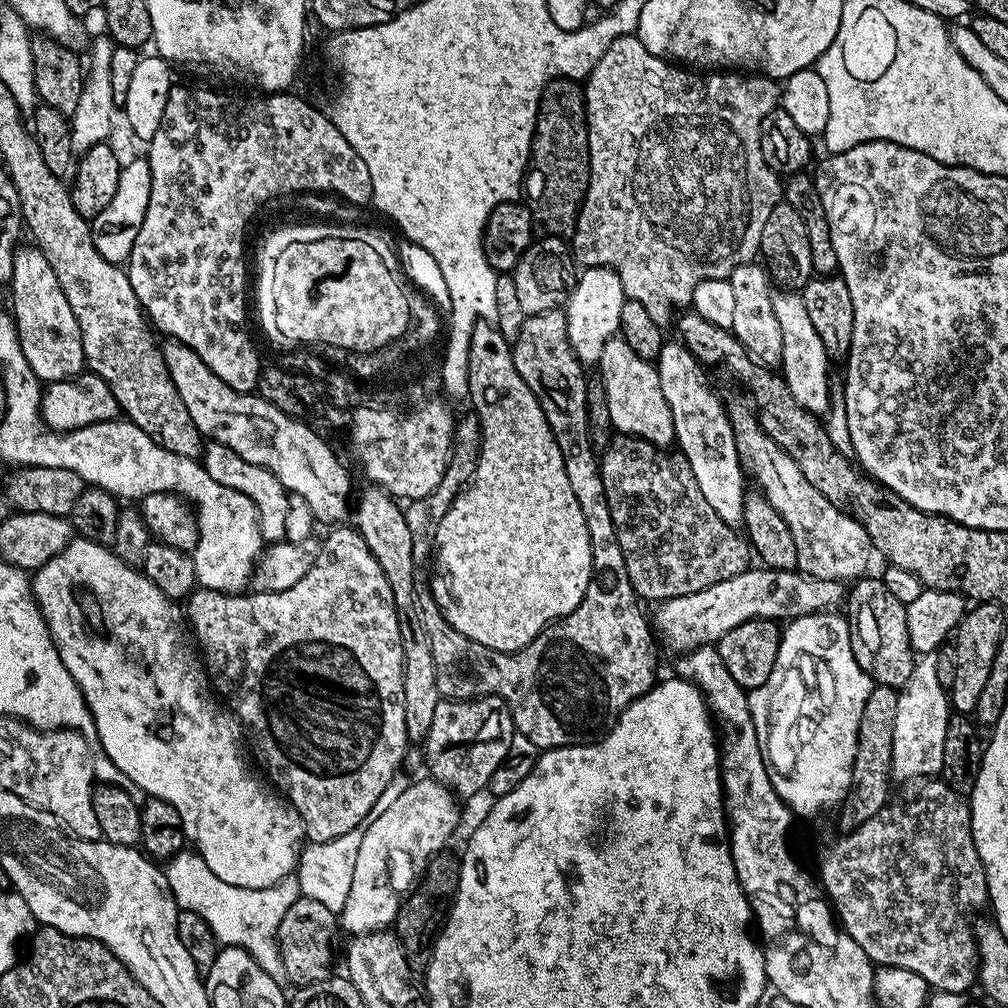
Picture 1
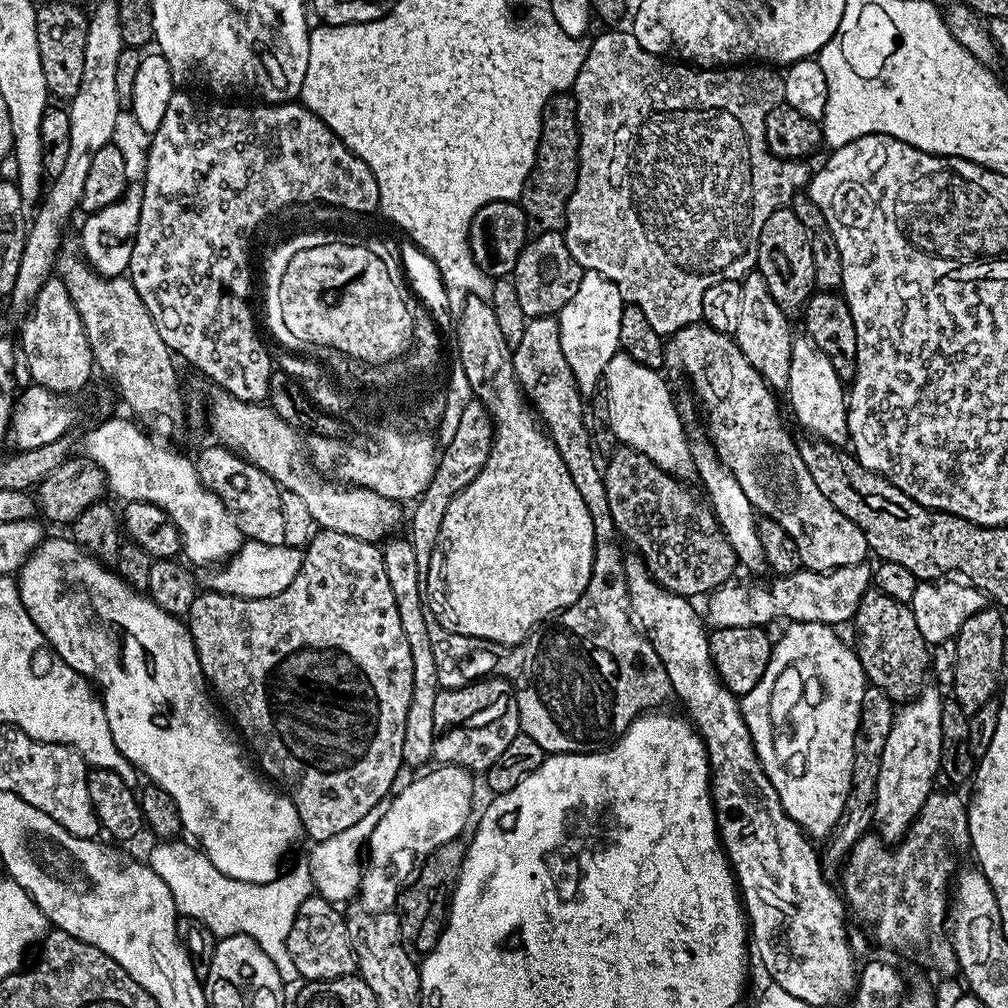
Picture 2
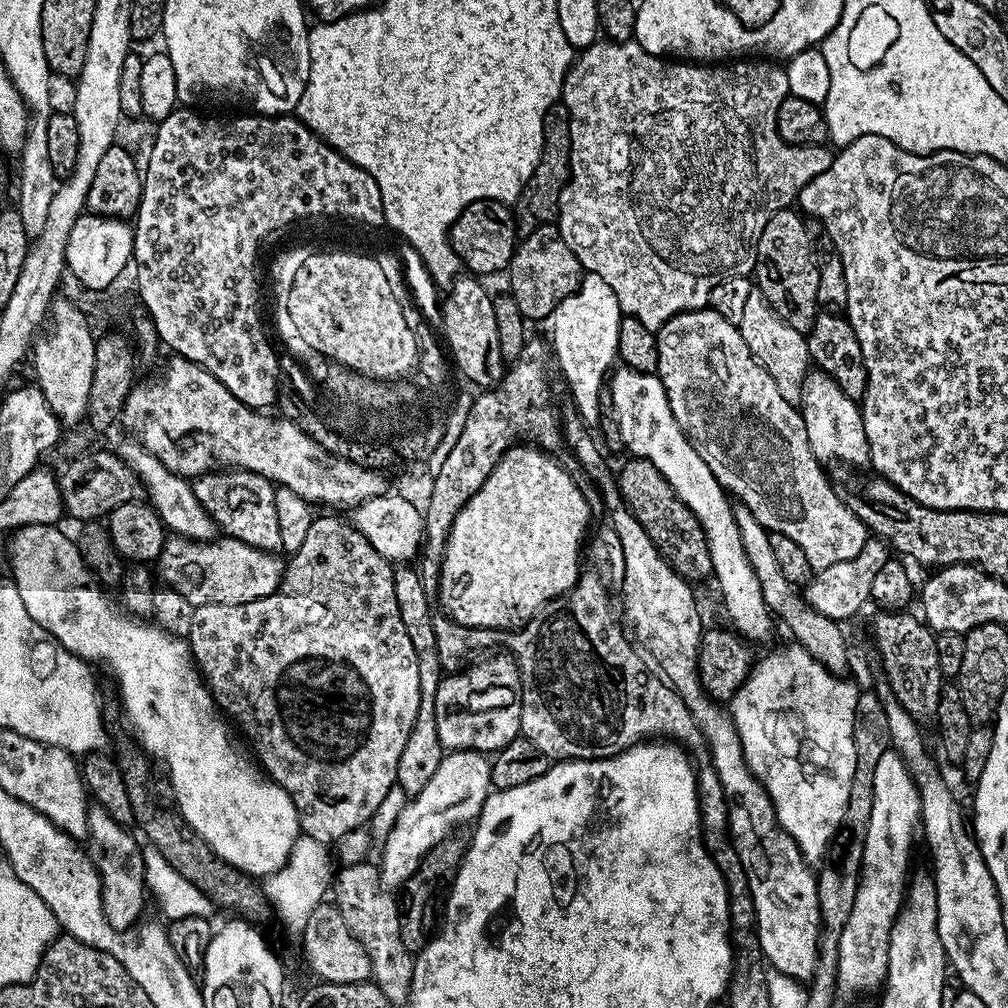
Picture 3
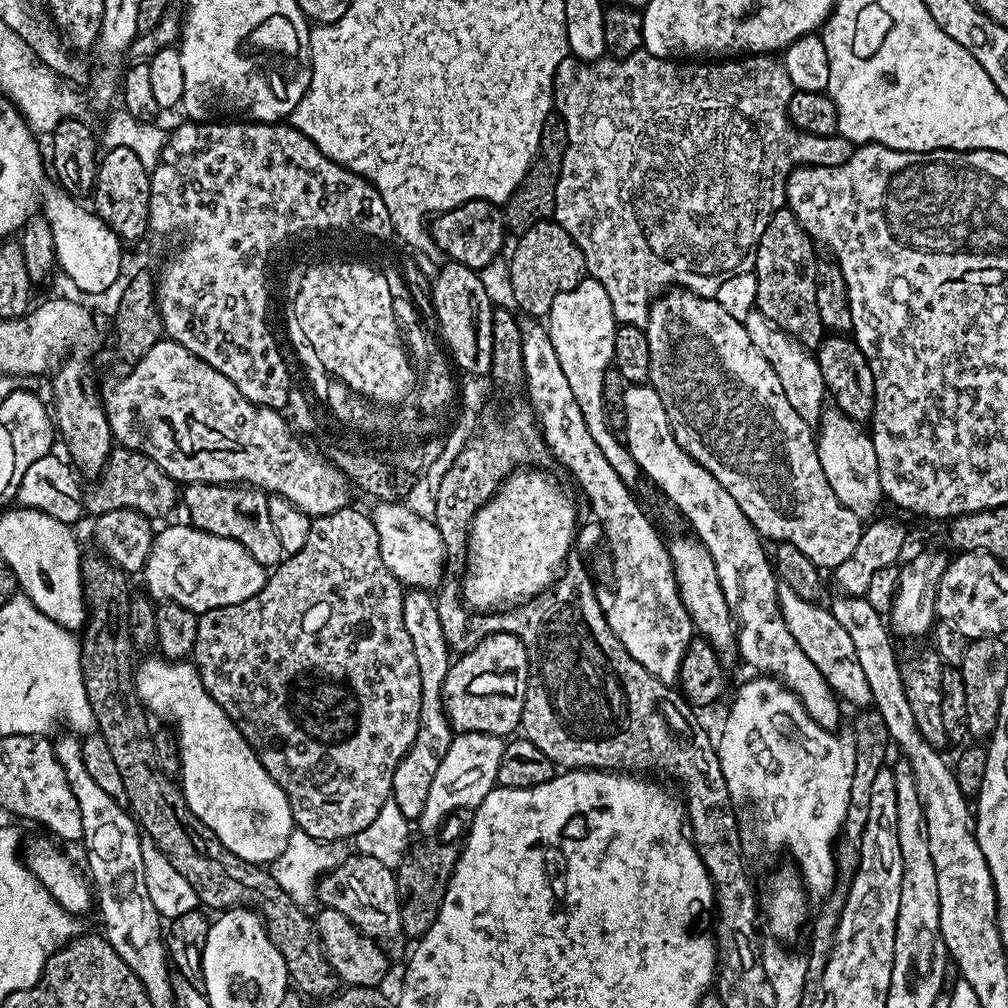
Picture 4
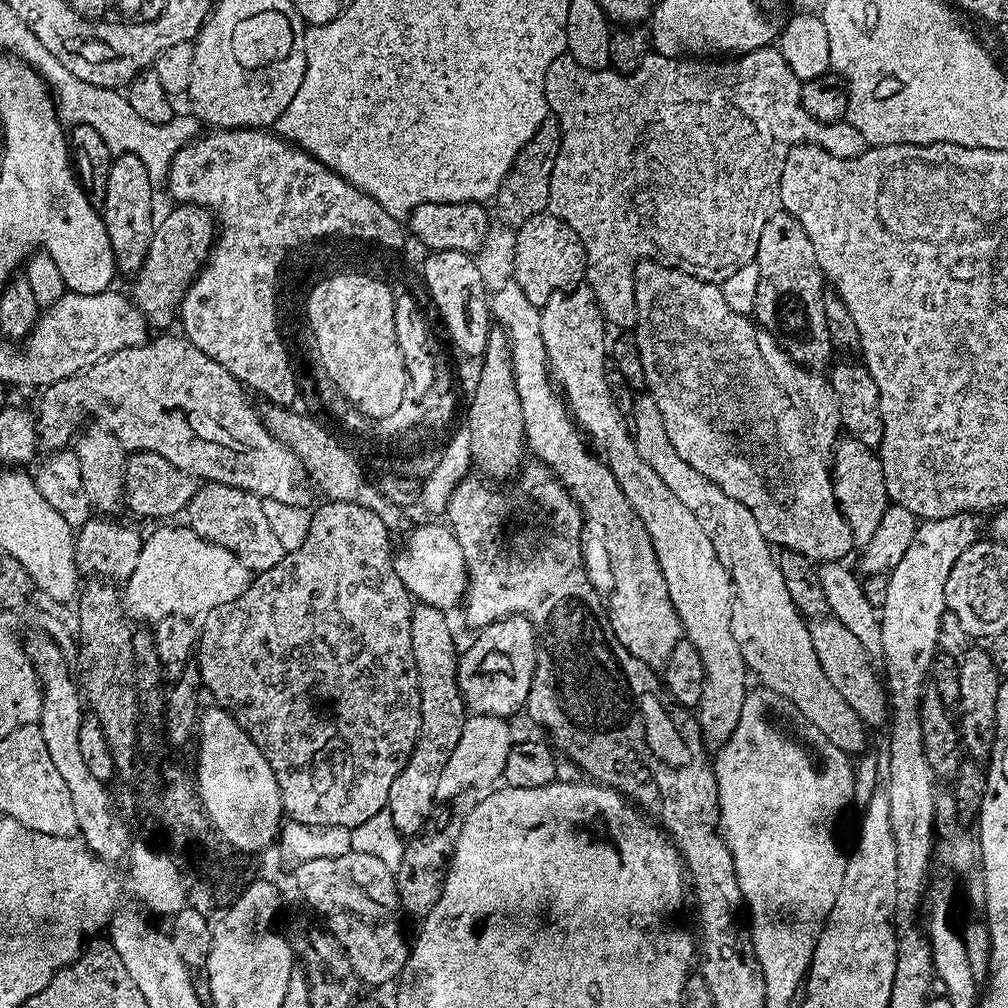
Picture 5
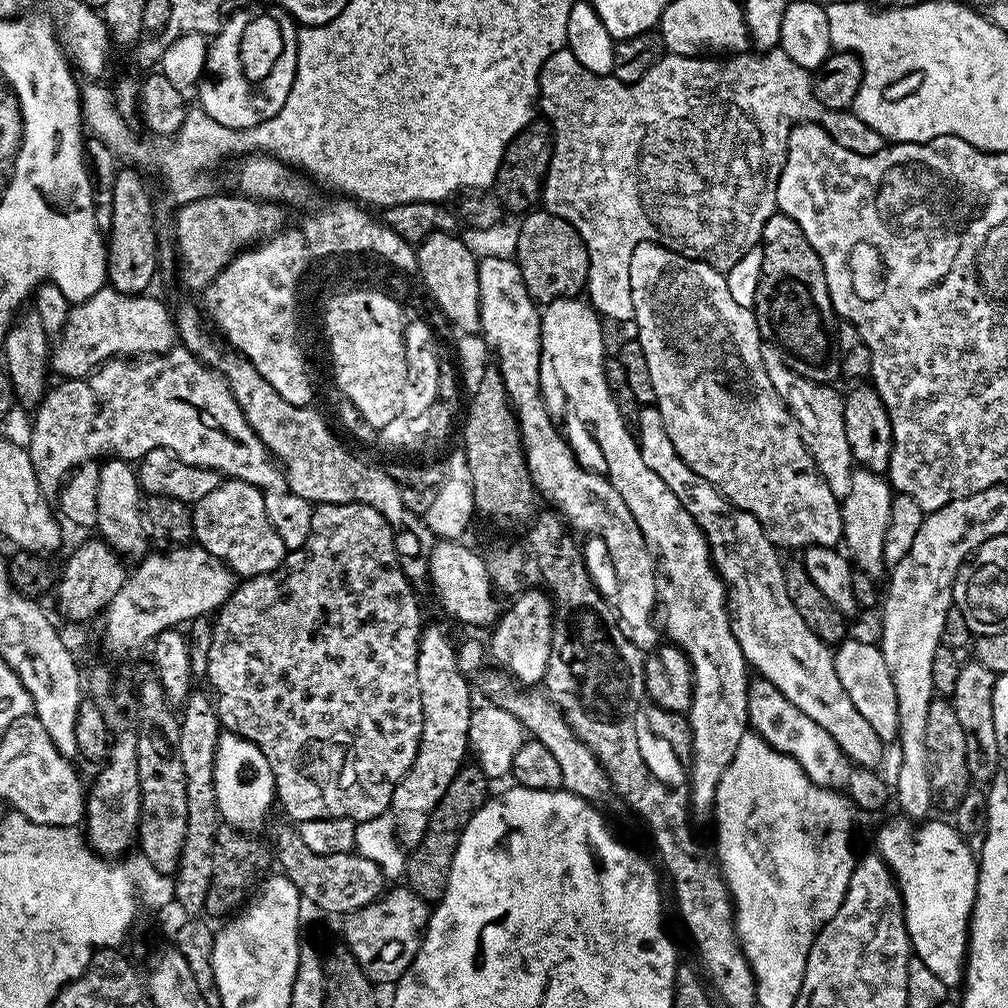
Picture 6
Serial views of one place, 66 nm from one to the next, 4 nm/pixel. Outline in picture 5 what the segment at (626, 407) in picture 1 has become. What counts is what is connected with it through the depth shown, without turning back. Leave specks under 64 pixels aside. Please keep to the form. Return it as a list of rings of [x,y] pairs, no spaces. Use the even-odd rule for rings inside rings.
[[[640,394],[636,405],[632,408],[630,428],[634,433],[638,454],[674,490],[674,498],[698,518],[702,530],[706,530],[706,538],[714,542],[716,556],[732,579],[732,633],[734,642],[738,642],[738,650],[742,650],[742,658],[756,676],[772,692],[792,700],[792,704],[821,732],[828,736],[833,749],[844,754],[860,754],[865,751],[864,743],[868,736],[866,726],[850,710],[850,706],[830,686],[830,678],[822,672],[818,662],[818,654],[814,654],[814,642],[808,633],[809,625],[805,617],[790,602],[790,593],[786,590],[786,582],[782,582],[782,570],[773,545],[758,530],[758,522],[754,522],[754,514],[742,502],[730,498],[717,484],[710,482],[698,470],[694,470],[670,446],[670,438],[666,438],[666,426],[662,426],[662,414],[651,396]]]

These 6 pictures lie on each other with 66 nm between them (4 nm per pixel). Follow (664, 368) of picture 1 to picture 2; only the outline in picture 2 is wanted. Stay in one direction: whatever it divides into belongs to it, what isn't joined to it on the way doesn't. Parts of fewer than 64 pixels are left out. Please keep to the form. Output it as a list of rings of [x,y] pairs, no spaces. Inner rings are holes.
[[[693,439],[691,446],[695,473],[698,476],[700,474],[700,480],[704,483],[705,490],[708,491],[707,503],[710,505],[713,514],[716,515],[716,521],[719,522],[721,530],[726,534],[739,567],[741,569],[749,568],[752,572],[761,571],[763,573],[766,565],[762,554],[762,542],[758,538],[758,530],[756,529],[758,513],[752,507],[750,498],[746,498],[746,494],[742,494],[742,486],[738,486],[738,478],[734,478],[734,474],[720,461],[715,447],[707,439],[704,440]]]

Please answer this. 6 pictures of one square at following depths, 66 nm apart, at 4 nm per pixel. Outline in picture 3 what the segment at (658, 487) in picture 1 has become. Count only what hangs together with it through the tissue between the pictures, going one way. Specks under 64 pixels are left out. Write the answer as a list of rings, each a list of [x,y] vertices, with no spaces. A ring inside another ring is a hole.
[[[628,458],[620,468],[618,475],[620,499],[625,508],[638,518],[638,522],[650,534],[654,546],[660,555],[672,565],[677,575],[684,577],[689,582],[709,579],[712,576],[712,559],[708,549],[708,539],[694,514],[674,494],[670,482],[654,470],[648,460]]]

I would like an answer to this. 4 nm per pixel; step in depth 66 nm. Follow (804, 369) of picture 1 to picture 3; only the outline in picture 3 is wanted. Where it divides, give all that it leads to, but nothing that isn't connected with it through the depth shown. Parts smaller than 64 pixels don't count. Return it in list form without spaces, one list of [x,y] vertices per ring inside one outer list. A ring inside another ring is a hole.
[[[819,370],[809,371],[804,380],[804,393],[799,407],[802,409],[810,450],[817,460],[821,462],[841,460],[844,464],[867,465],[869,463],[870,446],[866,442],[861,405],[846,394],[842,394],[834,378],[830,378],[825,372]]]

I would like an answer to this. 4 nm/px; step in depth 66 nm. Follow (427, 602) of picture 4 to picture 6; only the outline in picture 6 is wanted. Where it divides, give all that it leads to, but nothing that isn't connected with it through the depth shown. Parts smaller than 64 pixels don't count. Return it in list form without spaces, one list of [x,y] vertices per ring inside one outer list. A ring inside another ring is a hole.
[[[432,624],[423,629],[418,642],[418,690],[422,698],[422,734],[410,770],[398,782],[392,795],[390,813],[396,827],[396,839],[404,850],[419,848],[428,832],[432,812],[442,794],[454,782],[469,755],[468,731],[474,701],[468,689],[469,677],[460,668],[457,645]]]

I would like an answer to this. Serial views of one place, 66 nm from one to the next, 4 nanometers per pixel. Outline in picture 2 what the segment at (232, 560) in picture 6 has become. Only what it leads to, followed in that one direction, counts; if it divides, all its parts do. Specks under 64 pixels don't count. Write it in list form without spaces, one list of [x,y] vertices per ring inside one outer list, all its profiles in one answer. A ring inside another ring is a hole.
[[[212,442],[209,448],[202,449],[197,456],[194,456],[194,463],[200,481],[224,503],[235,517],[236,525],[240,527],[241,537],[257,540],[268,546],[284,544],[286,534],[280,501],[282,489],[270,474],[266,474],[261,468],[251,464],[239,452],[233,452],[231,448],[219,442]]]

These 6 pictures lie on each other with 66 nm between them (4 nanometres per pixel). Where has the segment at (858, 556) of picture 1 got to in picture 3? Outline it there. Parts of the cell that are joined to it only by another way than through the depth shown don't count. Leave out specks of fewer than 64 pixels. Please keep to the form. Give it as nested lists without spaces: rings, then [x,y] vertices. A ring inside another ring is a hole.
[[[695,308],[693,312],[680,312],[674,318],[667,320],[656,333],[656,341],[658,342],[658,366],[655,375],[659,376],[662,386],[666,390],[666,398],[670,410],[674,414],[674,422],[678,422],[682,434],[686,434],[690,446],[694,446],[694,450],[698,450],[698,458],[702,458],[702,462],[706,462],[706,466],[710,466],[714,478],[718,478],[724,491],[733,497],[736,495],[735,499],[746,505],[750,514],[754,514],[754,518],[758,518],[758,522],[763,528],[768,529],[769,533],[786,534],[786,538],[798,542],[798,546],[802,546],[802,550],[814,570],[834,566],[838,562],[846,562],[850,558],[854,558],[854,554],[858,554],[858,550],[862,550],[862,546],[870,538],[868,528],[848,509],[842,496],[840,500],[839,494],[832,489],[832,484],[828,481],[827,474],[824,473],[825,465],[817,460],[815,454],[810,450],[801,409],[797,405],[786,402],[786,398],[782,398],[778,386],[774,383],[774,378],[770,378],[770,374],[758,363],[754,354],[750,354],[750,346],[746,346],[746,338],[742,338],[739,327],[727,321],[726,318],[722,318],[722,314],[718,314],[712,308]]]

